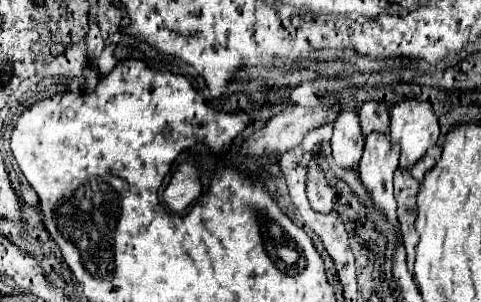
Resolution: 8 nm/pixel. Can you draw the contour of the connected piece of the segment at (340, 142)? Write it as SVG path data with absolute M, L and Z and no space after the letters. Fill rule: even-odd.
M341 111L333 123L331 137L333 159L339 167L357 169L359 157L363 153L363 133L359 125L357 111Z

